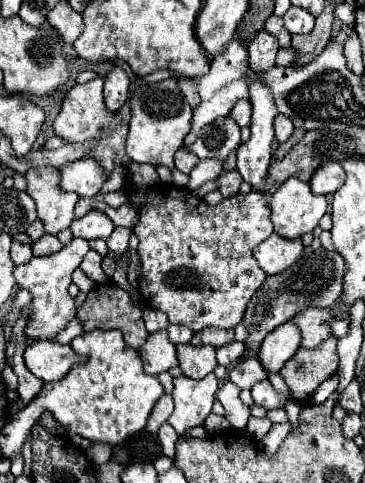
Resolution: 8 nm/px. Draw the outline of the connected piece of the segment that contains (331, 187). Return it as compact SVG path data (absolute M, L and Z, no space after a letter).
M327 160L325 164L321 164L321 168L313 172L309 186L315 194L333 194L343 182L345 182L345 172L341 164L335 160Z

